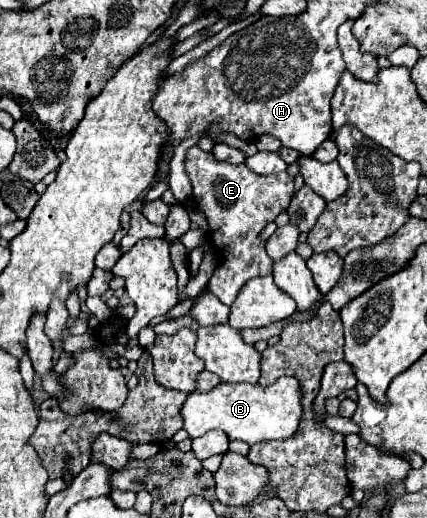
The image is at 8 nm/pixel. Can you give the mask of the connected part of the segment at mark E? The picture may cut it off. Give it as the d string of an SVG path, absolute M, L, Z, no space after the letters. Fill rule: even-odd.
M196 145L190 147L186 155L186 173L194 189L192 197L208 219L208 235L214 243L214 253L219 257L214 275L208 281L208 289L224 305L230 305L246 281L272 273L272 259L266 253L266 241L260 239L260 233L282 211L286 211L294 195L294 177L288 175L288 171L258 175L244 163L232 165L226 161L216 161L212 153L204 153Z

